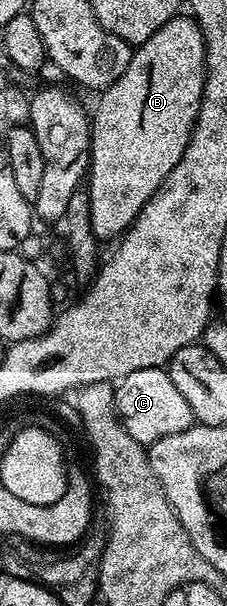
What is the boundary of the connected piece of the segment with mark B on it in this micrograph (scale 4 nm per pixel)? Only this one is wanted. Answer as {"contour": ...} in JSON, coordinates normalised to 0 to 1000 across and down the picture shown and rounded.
{"contour":[[[780,26],[753,30],[731,40],[714,40],[714,46],[696,46],[696,53],[678,53],[678,59],[661,59],[661,66],[612,71],[586,81],[573,106],[555,106],[555,119],[537,119],[537,125],[520,125],[520,132],[502,132],[502,139],[485,139],[485,145],[467,145],[436,157],[441,170],[427,172],[423,183],[410,180],[396,188],[405,198],[405,252],[379,289],[379,314],[388,307],[388,347],[379,347],[379,353],[405,363],[405,380],[423,384],[427,394],[524,394],[546,381],[581,371],[586,363],[608,356],[608,350],[643,337],[643,330],[661,330],[661,323],[678,323],[678,317],[696,317],[714,297],[731,297],[731,290],[749,290],[749,284],[767,284],[767,271],[784,271],[784,264],[802,264],[802,254],[819,251],[819,238],[837,238],[837,224],[846,223],[846,213],[863,208],[863,193],[872,191],[894,150],[899,61],[859,30]]]}

